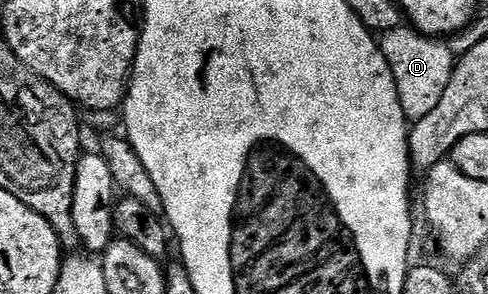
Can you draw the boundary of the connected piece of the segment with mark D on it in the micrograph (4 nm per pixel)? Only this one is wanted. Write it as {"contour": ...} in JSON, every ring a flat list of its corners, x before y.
{"contour":[[401,26,383,33,378,43,394,74,394,86,398,86,398,98,405,116,412,122,426,118,426,114,438,106,446,86,450,86,454,57,447,43,434,36,423,36,411,26]]}

